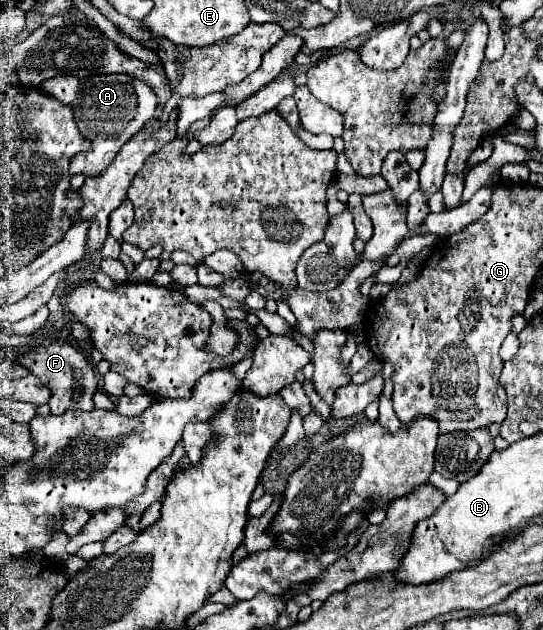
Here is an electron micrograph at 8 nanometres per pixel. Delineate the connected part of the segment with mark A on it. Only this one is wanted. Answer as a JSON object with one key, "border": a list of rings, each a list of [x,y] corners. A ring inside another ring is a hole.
{"border":[[[98,74],[90,78],[74,78],[74,76],[56,76],[44,80],[40,90],[54,96],[56,100],[68,104],[74,112],[76,126],[84,138],[90,140],[90,150],[76,154],[70,160],[68,174],[84,174],[86,178],[102,174],[106,166],[114,160],[118,150],[134,136],[142,126],[154,118],[154,110],[158,106],[156,94],[140,80],[128,74]]]}

